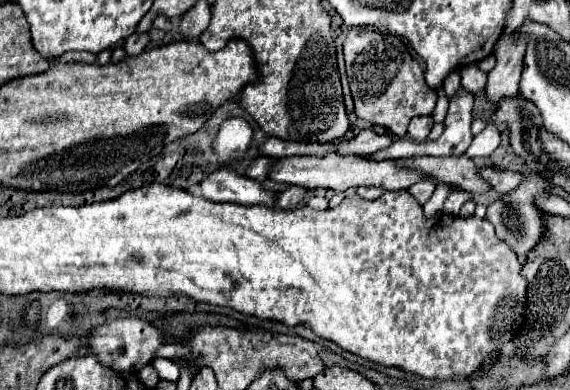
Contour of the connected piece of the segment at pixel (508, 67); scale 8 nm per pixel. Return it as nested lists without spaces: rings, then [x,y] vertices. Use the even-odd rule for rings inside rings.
[[[505,33],[497,47],[495,47],[495,59],[497,65],[489,73],[487,81],[487,99],[495,103],[495,99],[501,99],[503,95],[517,95],[519,93],[519,81],[523,71],[523,57],[527,49],[529,35],[525,33]]]

